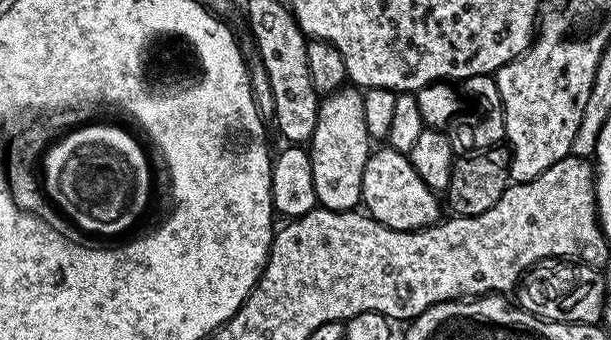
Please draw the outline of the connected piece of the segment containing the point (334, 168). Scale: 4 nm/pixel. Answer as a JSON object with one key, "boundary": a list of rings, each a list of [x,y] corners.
{"boundary":[[[343,85],[339,91],[325,96],[319,102],[318,116],[316,117],[315,131],[312,133],[308,142],[310,160],[312,161],[312,185],[316,185],[316,197],[318,198],[317,206],[326,207],[329,211],[353,211],[362,202],[362,182],[364,181],[364,165],[368,161],[372,150],[372,136],[368,133],[368,125],[364,125],[364,105],[362,104],[363,92],[353,85]]]}

